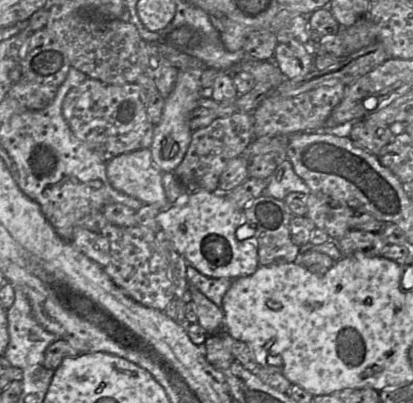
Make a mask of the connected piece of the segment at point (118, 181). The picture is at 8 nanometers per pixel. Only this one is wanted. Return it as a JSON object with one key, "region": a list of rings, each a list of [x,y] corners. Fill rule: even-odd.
{"region":[[[150,148],[120,154],[107,162],[107,177],[119,192],[144,204],[167,210],[167,197],[162,185],[163,172],[153,161]]]}

